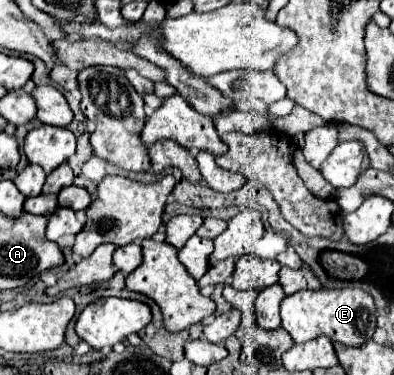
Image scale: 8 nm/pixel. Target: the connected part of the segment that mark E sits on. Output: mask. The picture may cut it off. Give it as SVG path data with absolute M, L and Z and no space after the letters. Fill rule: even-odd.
M360 287L344 289L302 289L294 295L288 295L282 301L282 327L292 335L296 343L306 343L320 335L328 335L332 341L356 347L368 341L376 329L376 305L370 293Z

